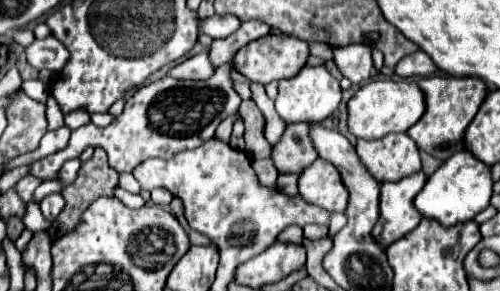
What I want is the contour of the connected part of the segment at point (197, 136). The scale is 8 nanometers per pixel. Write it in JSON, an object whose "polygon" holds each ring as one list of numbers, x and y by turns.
{"polygon":[[231,62,227,64,221,64,211,78,207,80,175,80,175,78,161,78,157,82,151,82,151,84,145,84,141,88,135,90,133,96,129,96,125,100,125,108,123,112,105,128,97,128,95,124,85,124,77,130,71,132,71,140,69,140,69,146,47,156,47,158,41,158,37,162,31,164,31,170,29,174,35,176,35,178,47,178,47,180,53,180,57,176,57,170,61,168,61,164,69,158,79,158,81,153,87,148,87,146,99,146,99,148,105,148,107,156,109,156,109,166,115,168,117,172,133,172,141,162,145,162,147,158,173,158,177,152,181,150,193,150,197,146,201,146,203,142,207,142,209,138,213,138,215,134,215,128,217,124,227,118,229,114,237,112,239,110,239,104,241,104,241,96,235,92,233,88,233,78,231,78]]}

